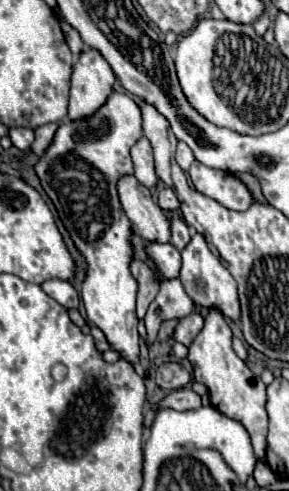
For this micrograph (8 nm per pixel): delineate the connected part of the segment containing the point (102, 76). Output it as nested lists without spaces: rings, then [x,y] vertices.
[[[94,49],[84,51],[72,71],[68,117],[80,121],[86,115],[94,115],[110,97],[114,79],[110,65],[100,57],[100,53]]]

